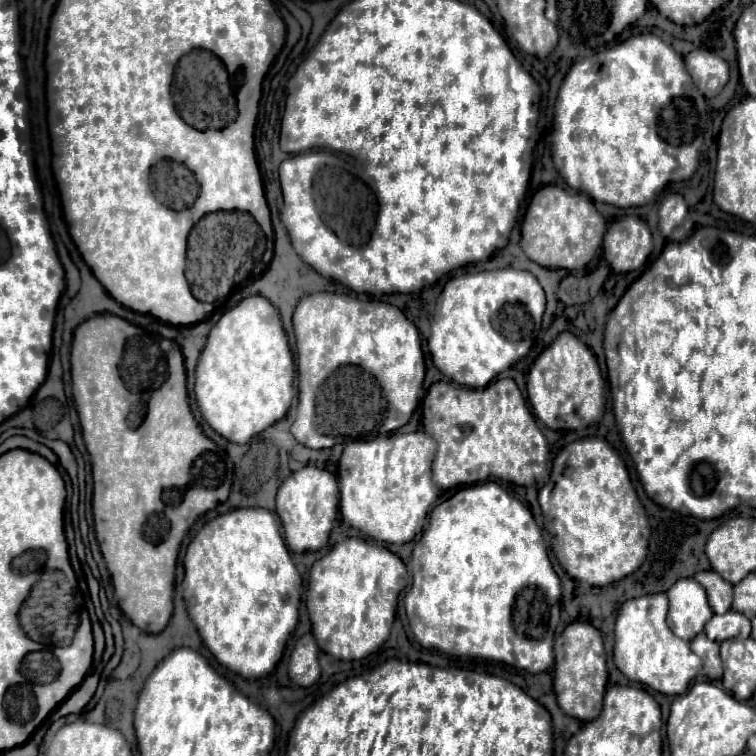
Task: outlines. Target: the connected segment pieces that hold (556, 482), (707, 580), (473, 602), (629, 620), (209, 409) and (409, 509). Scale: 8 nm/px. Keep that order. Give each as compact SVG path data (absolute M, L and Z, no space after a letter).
M583 438L566 445L553 462L547 484L540 489L538 501L543 512L544 529L551 535L551 550L573 580L589 586L607 586L635 572L645 556L649 542L649 522L643 504L629 480L625 462L601 438Z
M715 570L699 572L699 574L695 574L695 580L699 580L699 584L703 584L715 614L723 614L731 608L731 602L733 602L733 584L731 582L723 580Z
M483 482L461 488L455 496L431 510L429 526L421 540L415 542L412 552L413 583L407 596L407 616L415 640L423 648L433 648L449 656L473 656L495 662L505 662L523 668L531 674L553 668L553 642L531 642L517 636L511 622L511 612L517 592L527 586L537 586L549 600L561 598L561 582L555 574L541 528L531 512L497 482Z
M649 594L623 602L615 624L615 664L633 682L641 682L655 692L669 696L683 694L691 680L701 668L699 656L689 648L689 642L679 640L667 626L667 606L665 594Z
M249 296L235 308L227 310L209 332L195 372L195 396L203 418L215 432L235 444L247 444L255 434L263 432L287 414L293 400L293 376L293 354L277 308L263 296Z
M423 430L345 444L339 462L339 506L343 520L381 542L411 542L423 530L429 508L435 504L439 494L439 488L431 480L435 450L437 442Z

